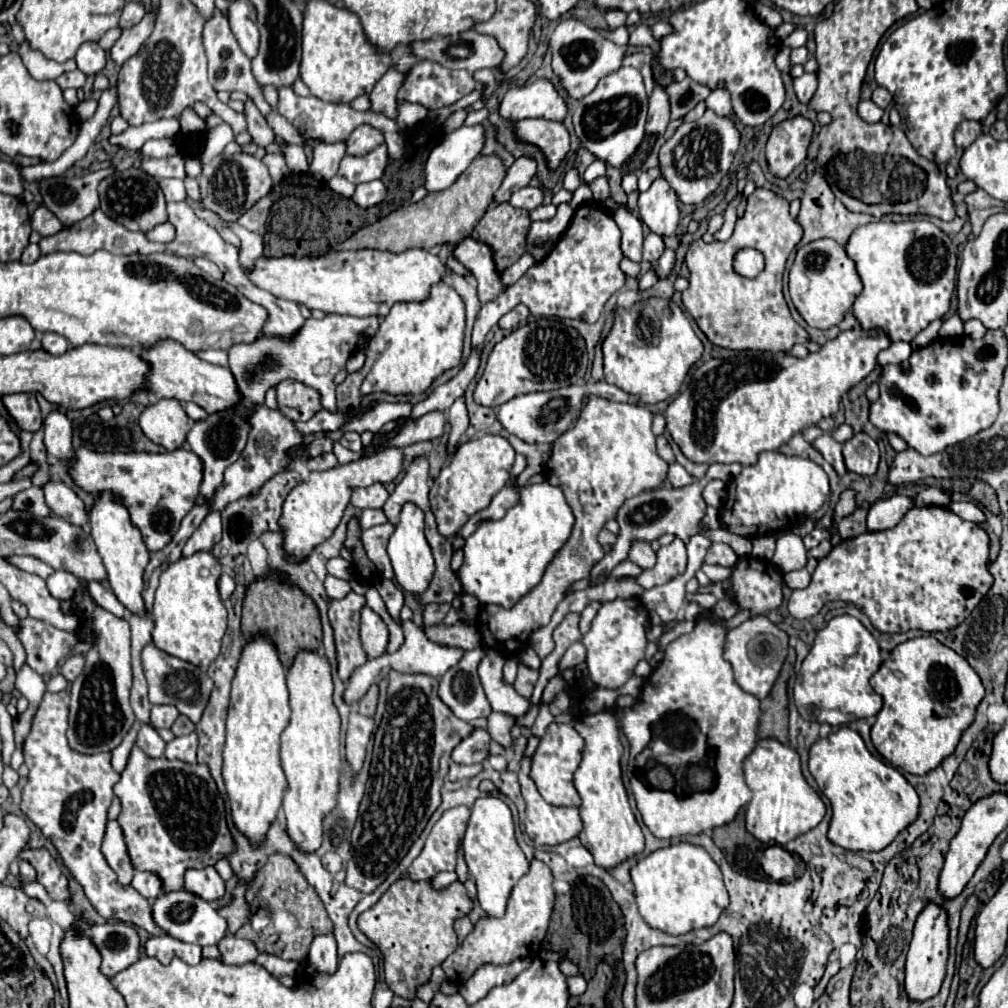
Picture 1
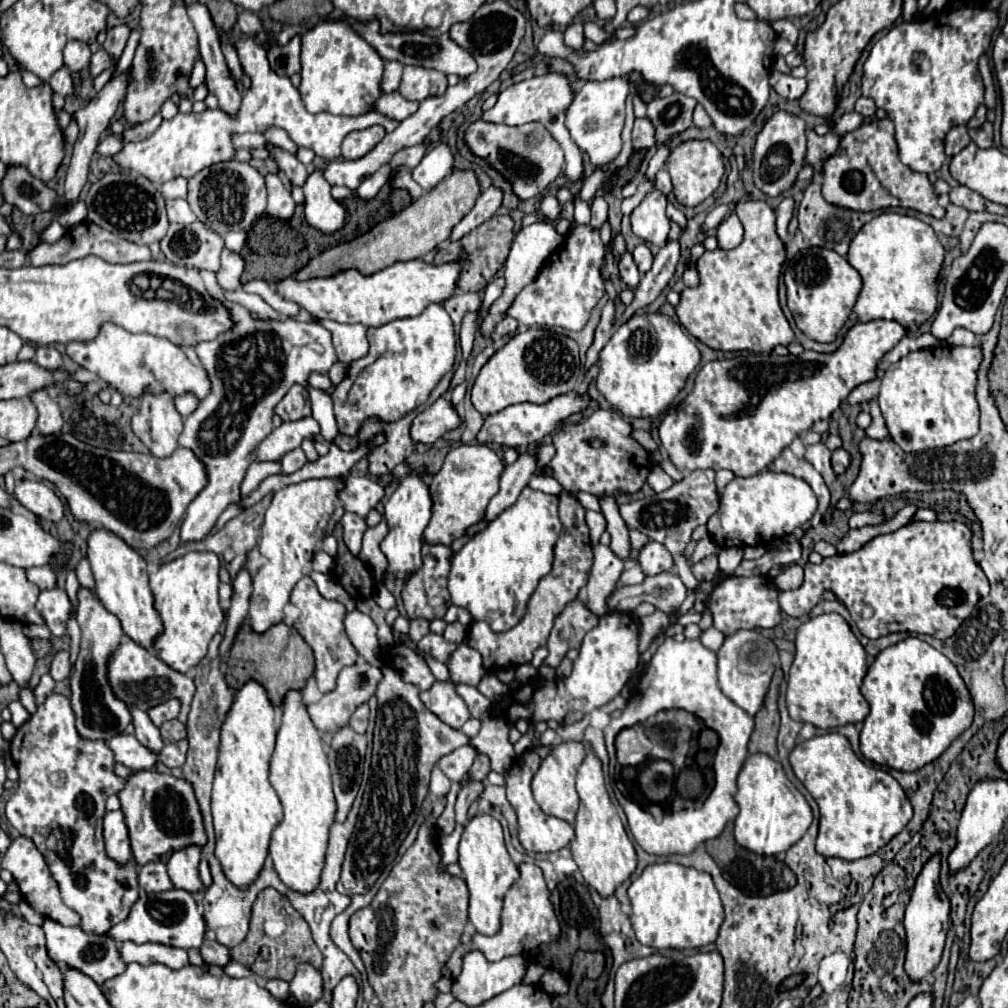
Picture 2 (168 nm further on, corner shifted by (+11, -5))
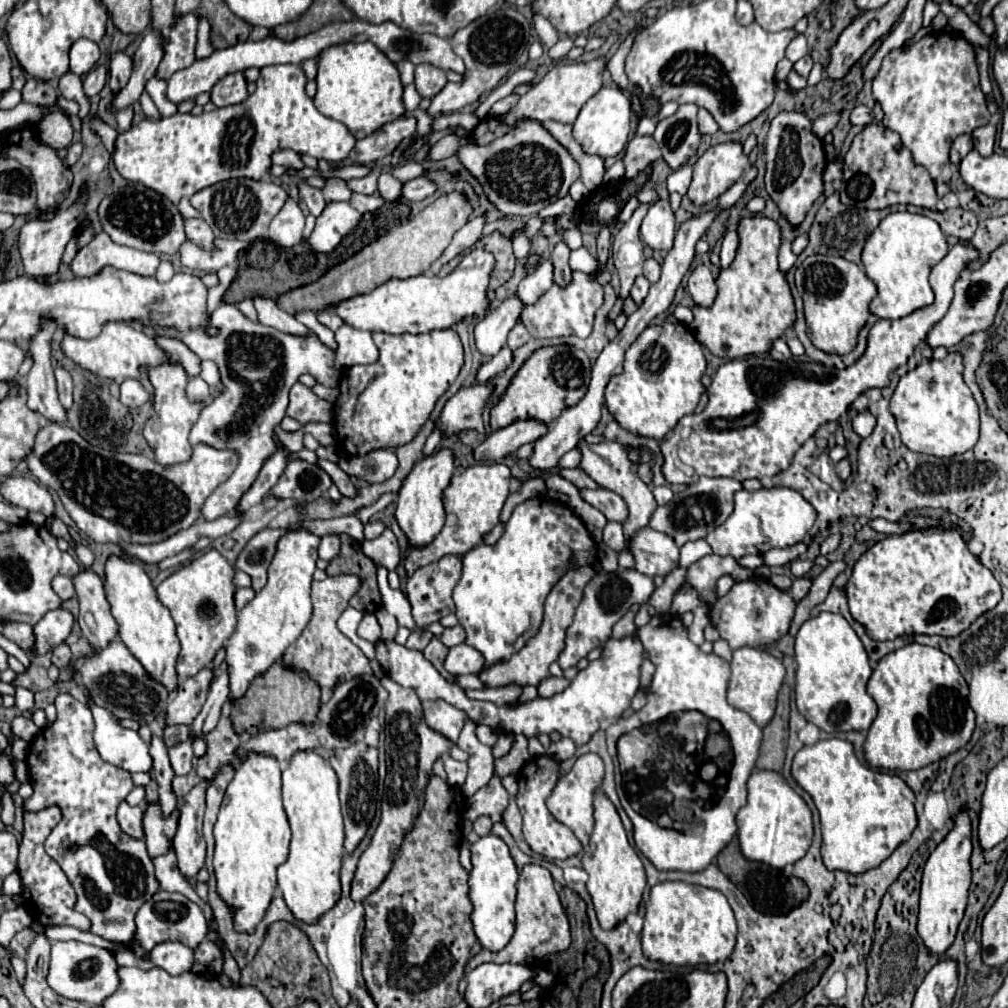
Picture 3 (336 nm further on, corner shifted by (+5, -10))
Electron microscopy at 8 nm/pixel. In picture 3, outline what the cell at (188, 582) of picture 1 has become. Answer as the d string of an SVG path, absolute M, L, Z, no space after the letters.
M209 550L195 558L191 564L179 568L157 588L157 598L169 608L175 624L177 636L181 640L181 656L177 664L177 674L181 680L195 676L201 668L209 666L217 650L223 648L225 640L235 632L237 610L235 610L235 568L217 552Z

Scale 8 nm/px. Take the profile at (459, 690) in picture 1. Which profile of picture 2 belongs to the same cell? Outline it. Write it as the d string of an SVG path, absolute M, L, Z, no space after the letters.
M435 681L431 689L421 691L421 701L431 713L453 729L461 729L461 725L471 717L465 701L455 691L453 681Z

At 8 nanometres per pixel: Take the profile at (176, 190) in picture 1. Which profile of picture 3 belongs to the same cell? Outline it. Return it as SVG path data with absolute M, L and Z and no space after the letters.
M203 218L195 220L185 220L185 232L191 242L195 242L203 250L213 250L215 248L215 234L211 226Z

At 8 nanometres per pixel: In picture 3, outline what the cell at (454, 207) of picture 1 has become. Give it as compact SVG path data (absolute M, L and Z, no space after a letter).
M459 192L443 194L433 204L429 204L425 210L421 210L415 218L391 228L385 236L381 236L379 240L365 246L353 258L331 268L327 272L327 276L321 276L315 284L295 288L295 290L279 296L277 306L289 314L297 314L301 310L323 312L329 306L335 306L343 300L355 298L359 294L367 294L391 278L411 278L411 276L419 276L419 274L429 274L431 264L449 246L453 234L467 224L471 212L473 212L471 204L467 202L467 198L463 194L459 194Z

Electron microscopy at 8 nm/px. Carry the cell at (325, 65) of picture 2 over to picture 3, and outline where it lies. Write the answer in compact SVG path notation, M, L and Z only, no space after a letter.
M347 42L331 46L319 56L315 106L327 118L345 124L347 130L357 140L361 140L383 124L393 122L405 114L399 70L371 42Z

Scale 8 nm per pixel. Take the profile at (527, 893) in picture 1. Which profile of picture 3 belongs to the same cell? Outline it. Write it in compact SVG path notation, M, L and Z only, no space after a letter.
M525 864L519 880L517 880L517 928L515 934L511 938L511 942L501 950L501 952L489 952L489 950L481 950L475 958L471 958L467 962L465 972L471 972L473 968L477 968L479 964L485 962L497 962L497 964L505 964L505 962L513 962L513 964L533 964L535 960L541 960L547 954L557 954L569 948L571 944L571 936L569 936L569 922L565 916L565 910L559 902L559 894L555 890L551 872L539 864Z

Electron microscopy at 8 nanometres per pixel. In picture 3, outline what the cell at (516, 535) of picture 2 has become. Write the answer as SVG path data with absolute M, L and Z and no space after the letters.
M531 498L519 504L509 522L505 524L503 536L493 544L479 544L471 552L467 552L463 560L463 574L453 590L453 600L457 606L457 620L465 628L467 638L465 644L479 650L485 658L483 668L491 668L499 662L509 660L515 652L519 652L529 638L539 632L543 622L543 602L549 590L565 576L565 572L573 568L581 568L585 564L593 564L597 560L597 544L593 542L589 530L583 520L573 514L571 508L559 506L547 498Z

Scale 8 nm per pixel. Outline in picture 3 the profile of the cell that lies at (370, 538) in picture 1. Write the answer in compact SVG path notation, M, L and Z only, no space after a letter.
M387 528L379 538L375 540L365 540L361 544L361 550L367 558L371 558L377 566L383 566L387 570L395 570L397 564L401 562L399 554L399 544L395 534Z

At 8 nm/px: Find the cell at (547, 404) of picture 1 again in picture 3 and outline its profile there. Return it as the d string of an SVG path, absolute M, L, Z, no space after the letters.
M519 420L513 422L507 428L501 428L493 434L489 434L475 450L475 460L501 460L509 454L513 454L519 446L531 444L537 438L541 438L547 432L547 426L537 420Z

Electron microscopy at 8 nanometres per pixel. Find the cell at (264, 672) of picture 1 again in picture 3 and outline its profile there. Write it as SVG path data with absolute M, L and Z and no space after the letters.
M249 754L235 770L221 812L215 824L215 858L213 872L217 894L233 908L233 928L243 934L253 934L265 918L277 886L277 866L289 854L289 822L281 804L281 768L275 758Z

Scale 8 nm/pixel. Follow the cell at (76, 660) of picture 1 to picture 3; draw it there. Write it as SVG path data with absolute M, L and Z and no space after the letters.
M61 642L59 646L53 648L53 654L51 654L51 662L57 666L57 668L63 668L71 662L71 650L65 642Z

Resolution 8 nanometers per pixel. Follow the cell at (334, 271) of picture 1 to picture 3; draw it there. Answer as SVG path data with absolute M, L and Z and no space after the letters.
M475 248L465 254L461 264L445 278L421 274L407 280L389 280L373 292L343 300L329 310L337 312L347 324L369 332L423 334L431 330L445 330L465 318L481 318L489 310L487 290L493 266L493 254L483 248Z

